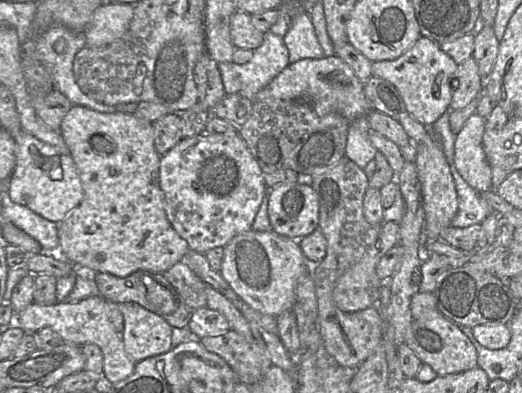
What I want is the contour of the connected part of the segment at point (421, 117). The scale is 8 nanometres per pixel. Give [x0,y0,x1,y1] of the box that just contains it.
[372,36,458,127]

